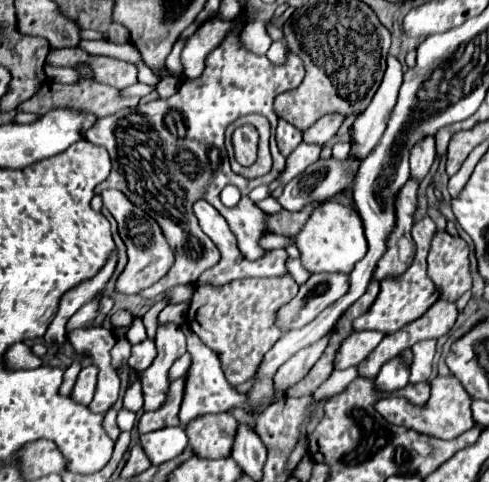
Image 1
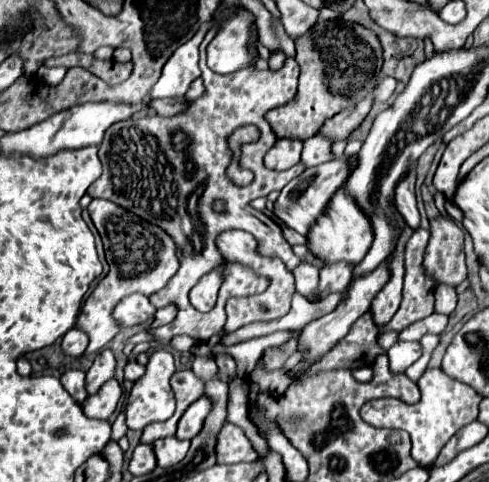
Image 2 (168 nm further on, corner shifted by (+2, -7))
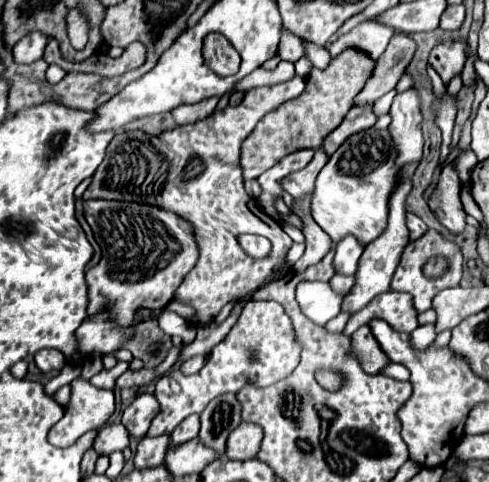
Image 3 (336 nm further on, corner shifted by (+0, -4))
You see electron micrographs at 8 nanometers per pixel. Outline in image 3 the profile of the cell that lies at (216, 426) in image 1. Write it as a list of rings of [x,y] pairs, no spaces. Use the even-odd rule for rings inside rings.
[[[241,422],[227,438],[227,458],[229,460],[249,460],[255,458],[261,446],[261,428],[257,424]]]

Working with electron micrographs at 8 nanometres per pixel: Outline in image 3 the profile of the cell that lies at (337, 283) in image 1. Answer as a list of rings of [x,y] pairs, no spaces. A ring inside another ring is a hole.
[[[347,236],[345,240],[341,240],[341,244],[335,246],[335,260],[333,260],[335,272],[343,276],[353,276],[353,272],[357,272],[361,252],[363,252],[363,246],[353,236]]]

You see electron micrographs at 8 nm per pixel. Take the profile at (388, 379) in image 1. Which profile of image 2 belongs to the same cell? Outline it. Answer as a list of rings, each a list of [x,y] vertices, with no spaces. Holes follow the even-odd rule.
[[[397,341],[389,351],[389,363],[391,363],[391,371],[393,373],[403,373],[409,365],[413,365],[419,355],[421,355],[421,347],[419,347],[419,341],[415,343],[403,343],[403,341]]]

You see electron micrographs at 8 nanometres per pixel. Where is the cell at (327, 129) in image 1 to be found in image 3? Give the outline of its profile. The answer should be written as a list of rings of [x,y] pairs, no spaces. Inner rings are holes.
[[[395,34],[387,50],[379,56],[373,76],[369,78],[365,88],[355,96],[355,104],[369,106],[389,90],[393,90],[399,78],[405,74],[405,68],[411,62],[413,52],[415,52],[415,42],[405,34]]]

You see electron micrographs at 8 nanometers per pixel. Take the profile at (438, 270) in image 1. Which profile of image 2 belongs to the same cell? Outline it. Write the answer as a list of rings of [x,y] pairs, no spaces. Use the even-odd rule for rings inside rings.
[[[447,215],[429,221],[431,239],[425,251],[425,269],[437,283],[459,285],[467,277],[463,253],[463,229]]]

